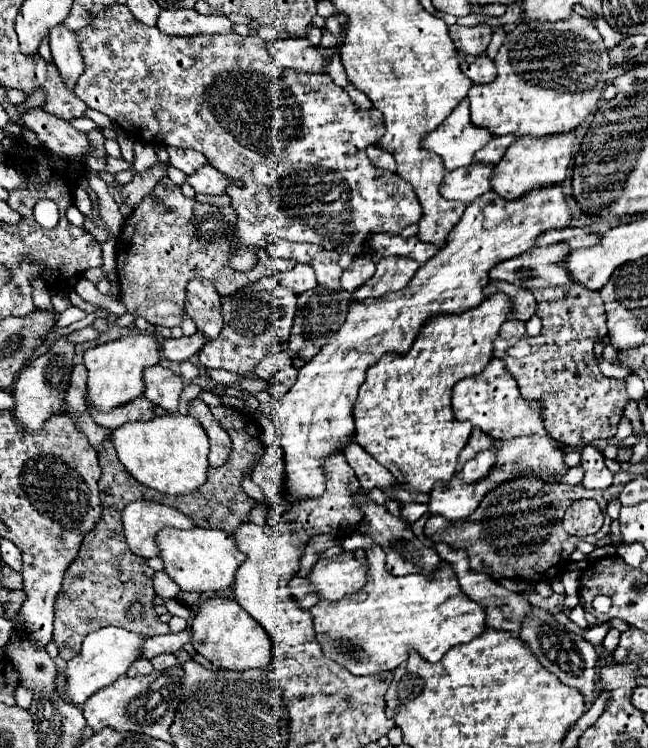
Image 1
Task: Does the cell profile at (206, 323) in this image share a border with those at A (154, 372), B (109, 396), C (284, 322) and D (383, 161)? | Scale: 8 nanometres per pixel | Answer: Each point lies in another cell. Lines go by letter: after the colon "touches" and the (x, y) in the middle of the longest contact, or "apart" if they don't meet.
A: apart
B: apart
C: touches (222, 320)
D: apart

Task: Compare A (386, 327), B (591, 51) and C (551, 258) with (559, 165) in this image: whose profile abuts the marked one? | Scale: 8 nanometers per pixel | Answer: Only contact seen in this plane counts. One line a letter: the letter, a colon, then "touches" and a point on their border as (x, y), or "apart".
A: touches (524, 193)
B: touches (544, 135)
C: apart

